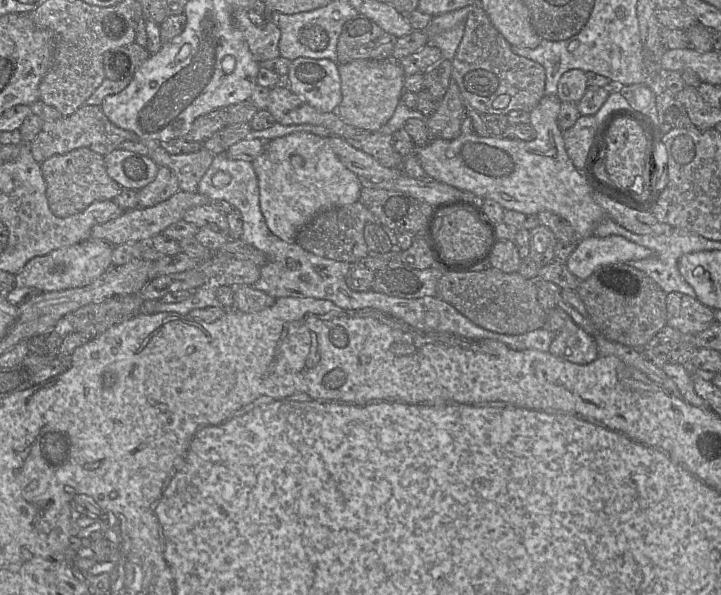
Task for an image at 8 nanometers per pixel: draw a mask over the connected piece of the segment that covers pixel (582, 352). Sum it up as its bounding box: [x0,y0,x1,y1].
[549,323,599,364]

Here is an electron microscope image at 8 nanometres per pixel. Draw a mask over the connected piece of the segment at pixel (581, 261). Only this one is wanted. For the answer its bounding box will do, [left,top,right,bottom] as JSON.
[566,235,651,280]

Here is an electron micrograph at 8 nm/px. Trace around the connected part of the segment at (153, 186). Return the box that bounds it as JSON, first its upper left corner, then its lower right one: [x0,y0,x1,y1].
[137,166,179,208]

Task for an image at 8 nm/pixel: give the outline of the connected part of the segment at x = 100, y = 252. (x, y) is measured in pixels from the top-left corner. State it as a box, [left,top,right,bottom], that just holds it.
[15,239,113,292]

